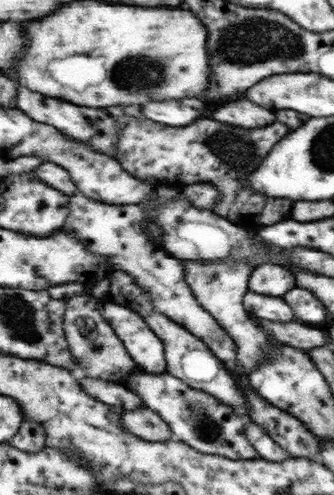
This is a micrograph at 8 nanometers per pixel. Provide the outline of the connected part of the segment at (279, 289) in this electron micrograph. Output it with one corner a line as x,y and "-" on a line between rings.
262,264
250,273
248,291
258,291
258,295
280,297
294,287
292,275
278,265

